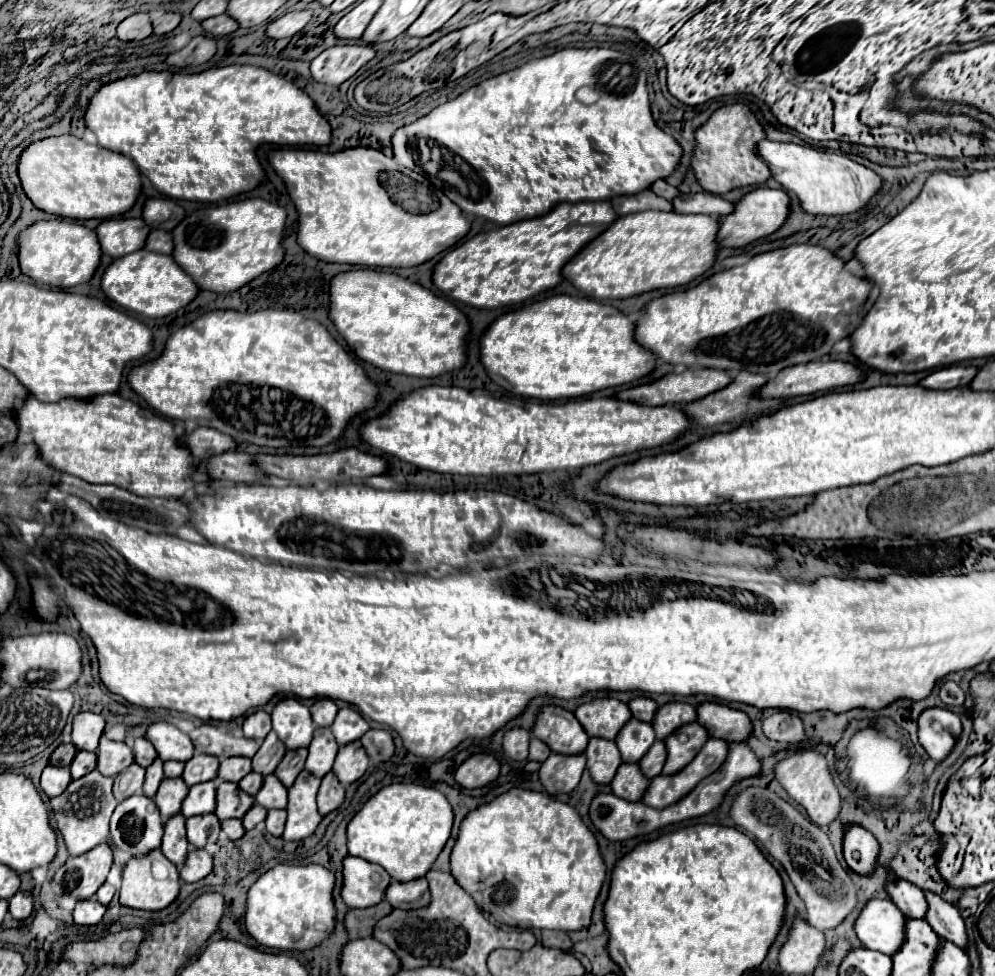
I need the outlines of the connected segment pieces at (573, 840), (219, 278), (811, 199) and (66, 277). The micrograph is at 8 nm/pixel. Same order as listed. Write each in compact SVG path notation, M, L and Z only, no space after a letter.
M511 789L465 817L451 855L451 873L459 885L473 895L475 903L483 911L497 915L495 919L503 925L521 929L581 931L591 925L593 907L603 887L607 867L595 835L573 807L557 799L555 803L549 803L545 793Z
M265 199L229 201L227 205L207 207L193 211L173 231L175 251L173 259L199 283L209 273L209 287L215 293L231 293L257 279L261 273L271 271L283 261L285 247L285 221L287 213L277 203Z
M767 139L761 141L757 149L771 167L773 179L779 181L787 191L791 191L799 199L803 209L813 215L851 215L863 209L883 185L881 177L875 171L851 161L845 155L819 151L807 145L777 143Z
M65 219L39 221L19 235L19 263L21 271L37 283L55 289L67 289L87 283L101 263L101 245L97 233L85 225L69 223Z

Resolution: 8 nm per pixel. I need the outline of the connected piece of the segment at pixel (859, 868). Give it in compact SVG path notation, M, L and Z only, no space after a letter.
M853 825L843 839L843 855L849 869L859 875L873 875L879 859L879 843L867 829Z

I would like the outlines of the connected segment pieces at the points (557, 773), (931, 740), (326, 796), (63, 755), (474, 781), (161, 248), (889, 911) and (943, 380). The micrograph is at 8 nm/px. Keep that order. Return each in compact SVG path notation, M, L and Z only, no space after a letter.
M551 753L539 769L539 781L549 795L569 793L577 787L585 771L585 755L557 755Z
M927 709L919 717L919 743L935 763L941 763L953 751L959 735L959 715L949 709Z
M327 773L321 781L319 793L317 793L317 807L321 815L327 815L331 811L335 811L345 799L345 789L343 785L337 781L337 777L333 773Z
M69 743L69 745L59 745L59 747L53 751L53 755L51 755L51 765L67 767L67 765L73 761L75 753L77 753L75 745L71 745L71 743Z
M473 755L457 771L455 781L465 789L485 787L499 777L499 763L493 755Z
M151 231L149 239L147 239L147 245L145 245L147 251L155 251L155 253L165 253L165 255L171 255L173 251L173 243L171 243L171 233L167 231Z
M871 899L861 911L855 931L867 949L883 951L891 957L895 947L903 943L903 923L907 923L907 917L893 901Z
M953 365L939 369L931 373L927 379L923 379L919 385L931 387L931 389L955 389L955 387L965 387L971 383L971 379L979 373L977 367L963 367L963 365Z

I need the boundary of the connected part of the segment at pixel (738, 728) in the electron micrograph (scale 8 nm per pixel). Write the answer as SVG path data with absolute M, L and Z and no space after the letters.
M703 703L703 705L699 705L697 707L697 723L707 729L709 737L723 739L725 743L743 743L743 741L749 739L749 735L753 731L751 721L743 711L737 711L737 709L731 709L727 705L719 705L719 703Z

